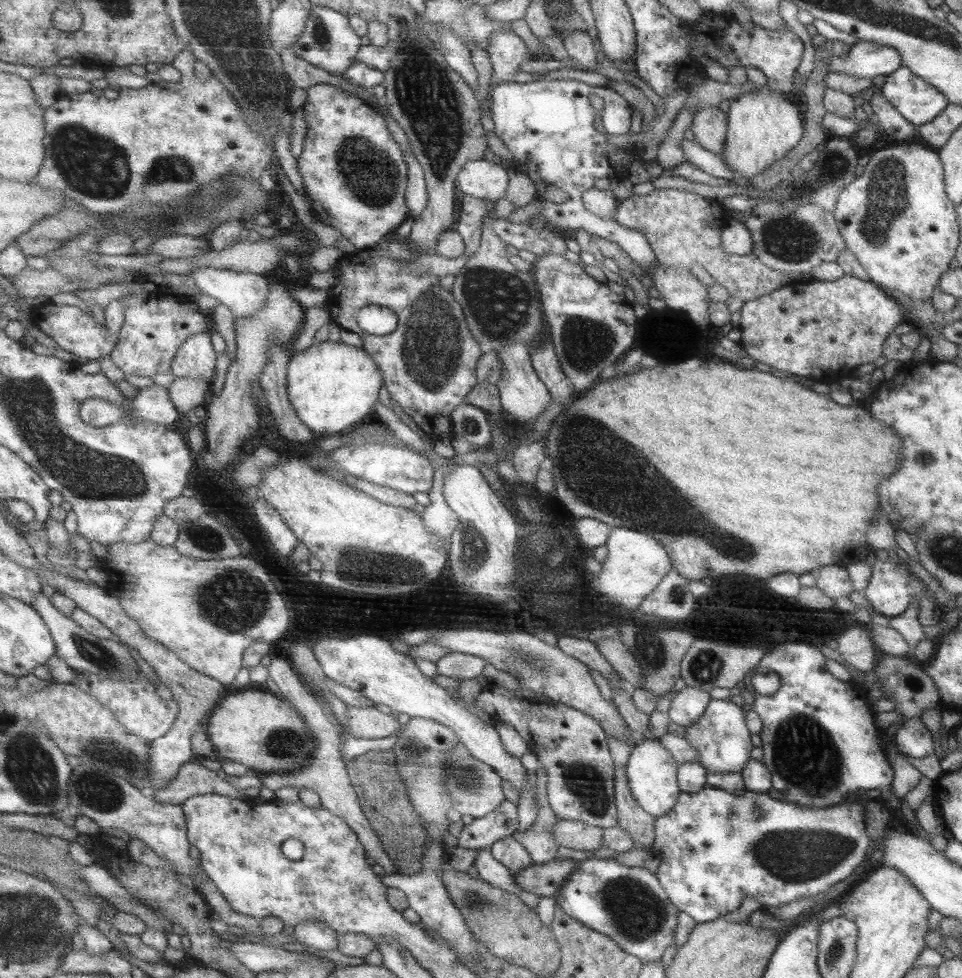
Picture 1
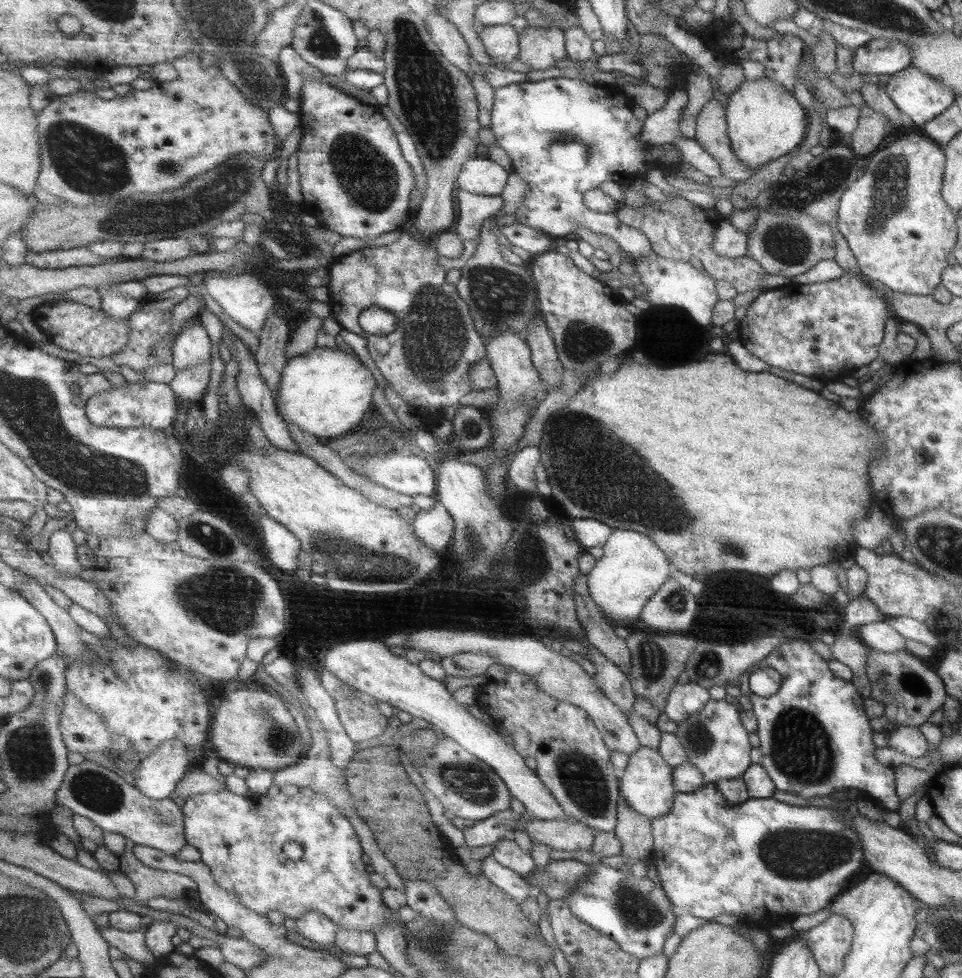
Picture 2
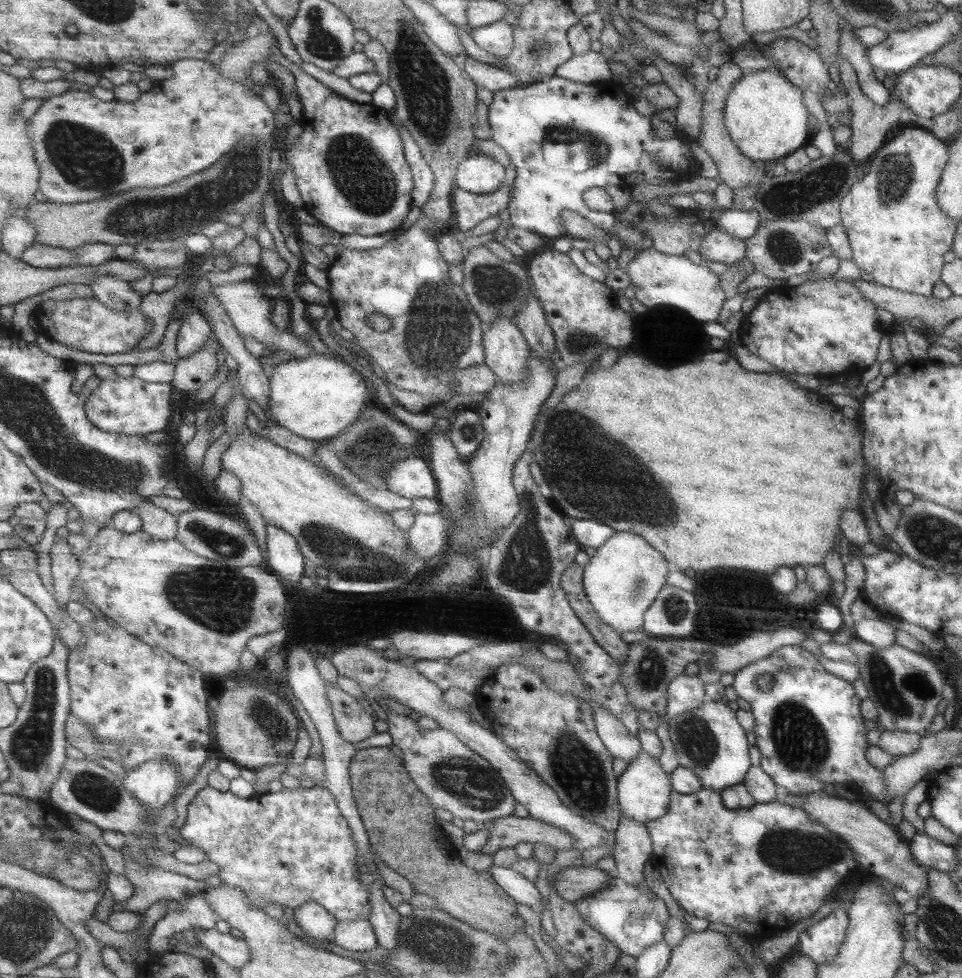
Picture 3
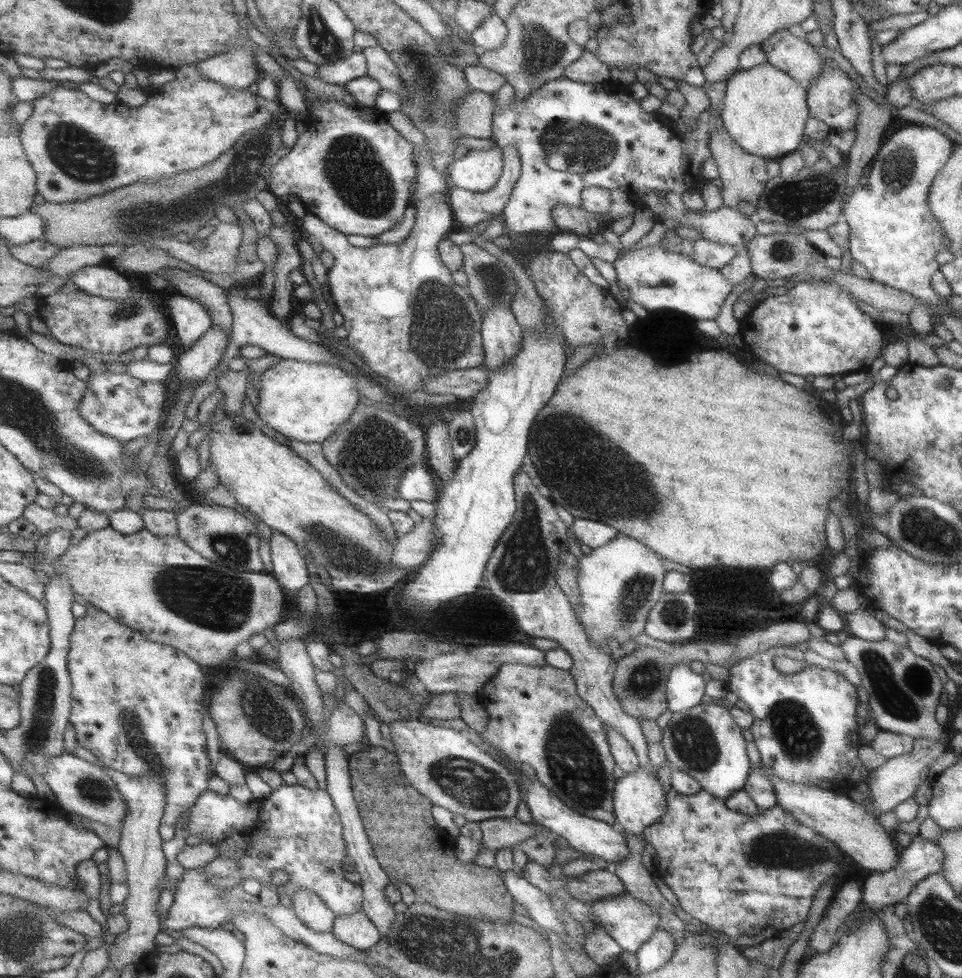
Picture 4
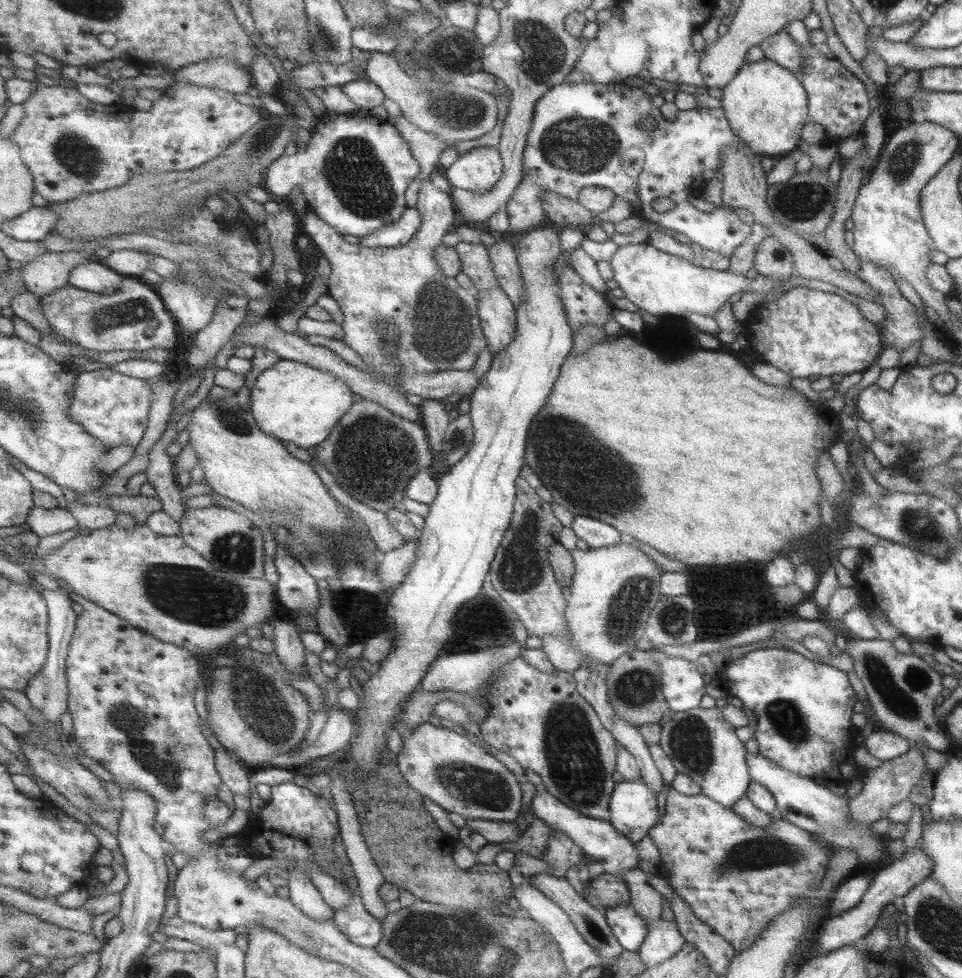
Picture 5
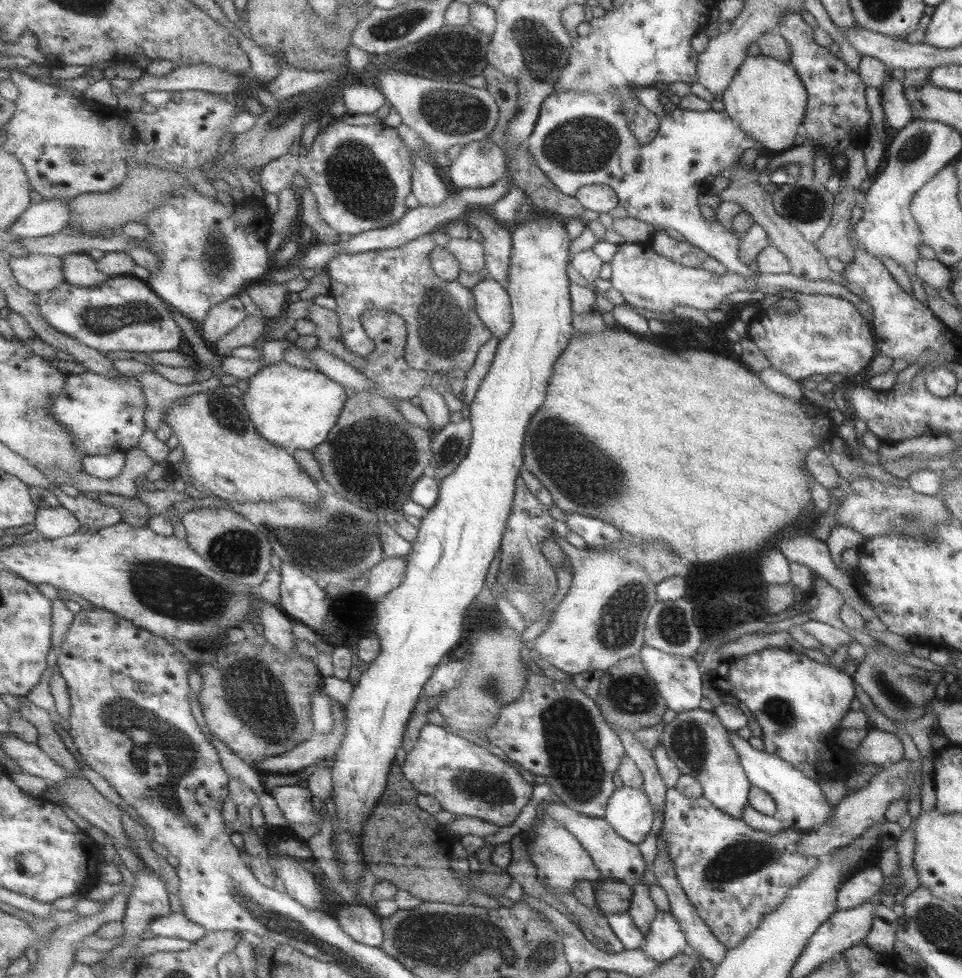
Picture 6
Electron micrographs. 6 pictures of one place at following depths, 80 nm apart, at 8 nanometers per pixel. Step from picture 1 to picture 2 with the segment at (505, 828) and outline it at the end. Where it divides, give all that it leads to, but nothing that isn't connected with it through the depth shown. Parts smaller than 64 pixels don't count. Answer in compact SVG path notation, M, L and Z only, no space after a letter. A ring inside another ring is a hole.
M510 807L494 812L485 820L476 821L471 827L464 827L463 834L468 846L487 846L498 842L514 828L517 815Z

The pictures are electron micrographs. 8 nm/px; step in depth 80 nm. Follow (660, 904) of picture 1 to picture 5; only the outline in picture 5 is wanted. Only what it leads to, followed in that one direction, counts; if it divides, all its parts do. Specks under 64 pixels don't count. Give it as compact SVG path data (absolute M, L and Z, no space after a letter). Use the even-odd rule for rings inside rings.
M629 902L600 910L617 943L626 951L636 952L649 932L650 925L639 920L633 905Z

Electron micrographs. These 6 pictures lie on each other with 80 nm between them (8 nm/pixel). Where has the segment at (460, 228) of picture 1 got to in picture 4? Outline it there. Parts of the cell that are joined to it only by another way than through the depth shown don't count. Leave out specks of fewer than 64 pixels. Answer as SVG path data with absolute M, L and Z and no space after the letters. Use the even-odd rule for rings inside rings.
M514 146L502 149L502 173L487 192L471 192L452 186L449 203L454 210L459 228L470 229L483 220L498 216L510 197L513 183L519 176L519 157Z

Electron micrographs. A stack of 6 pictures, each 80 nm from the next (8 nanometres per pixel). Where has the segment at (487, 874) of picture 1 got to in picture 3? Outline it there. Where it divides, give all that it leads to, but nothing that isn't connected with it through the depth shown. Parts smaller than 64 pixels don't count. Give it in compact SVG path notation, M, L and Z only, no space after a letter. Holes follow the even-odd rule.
M491 863L488 871L493 879L509 894L516 902L530 906L539 916L541 910L541 896L531 881L513 869L498 867Z

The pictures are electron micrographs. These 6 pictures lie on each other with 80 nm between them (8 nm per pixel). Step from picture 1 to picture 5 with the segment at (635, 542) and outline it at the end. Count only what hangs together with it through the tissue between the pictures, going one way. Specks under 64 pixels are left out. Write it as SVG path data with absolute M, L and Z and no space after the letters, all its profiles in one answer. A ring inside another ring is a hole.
M623 539L606 547L587 550L569 550L573 559L575 571L571 578L571 587L566 591L566 607L564 622L568 632L564 636L544 636L540 648L555 669L572 673L581 659L595 659L597 662L612 664L612 662L625 651L643 645L644 628L648 614L660 597L659 570L655 568L649 555L643 553L637 546Z

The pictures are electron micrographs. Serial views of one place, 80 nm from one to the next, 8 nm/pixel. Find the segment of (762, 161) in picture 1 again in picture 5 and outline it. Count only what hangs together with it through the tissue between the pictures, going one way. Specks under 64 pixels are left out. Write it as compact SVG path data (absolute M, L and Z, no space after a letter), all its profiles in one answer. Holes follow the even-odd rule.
M765 58L743 63L722 89L720 108L738 140L765 157L795 149L801 139L801 128L810 121L802 82L786 68Z

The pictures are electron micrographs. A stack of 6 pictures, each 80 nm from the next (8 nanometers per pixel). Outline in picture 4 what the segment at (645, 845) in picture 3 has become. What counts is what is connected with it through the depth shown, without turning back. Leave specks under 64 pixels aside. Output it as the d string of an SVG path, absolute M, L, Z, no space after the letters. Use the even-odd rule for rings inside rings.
M624 833L626 837L626 847L628 855L620 861L612 869L612 873L619 878L627 889L637 900L648 904L655 914L665 915L667 913L677 912L678 909L671 905L651 881L651 873L649 873L641 863L641 850L643 850L644 837L641 835L632 835Z

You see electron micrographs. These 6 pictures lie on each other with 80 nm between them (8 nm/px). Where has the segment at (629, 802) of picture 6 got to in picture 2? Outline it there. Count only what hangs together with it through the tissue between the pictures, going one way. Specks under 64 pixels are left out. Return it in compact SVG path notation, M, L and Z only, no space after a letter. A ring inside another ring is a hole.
M639 747L628 756L628 763L621 778L618 779L621 796L627 806L640 815L654 819L669 812L676 793L673 784L673 767L661 757L657 749Z

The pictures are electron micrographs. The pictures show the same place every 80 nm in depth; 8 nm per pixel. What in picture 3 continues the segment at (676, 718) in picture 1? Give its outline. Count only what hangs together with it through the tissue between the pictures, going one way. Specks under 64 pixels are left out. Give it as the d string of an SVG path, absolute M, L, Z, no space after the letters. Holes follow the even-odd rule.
M683 672L668 684L666 695L665 718L668 720L697 708L707 699L704 684L696 675L688 676Z

